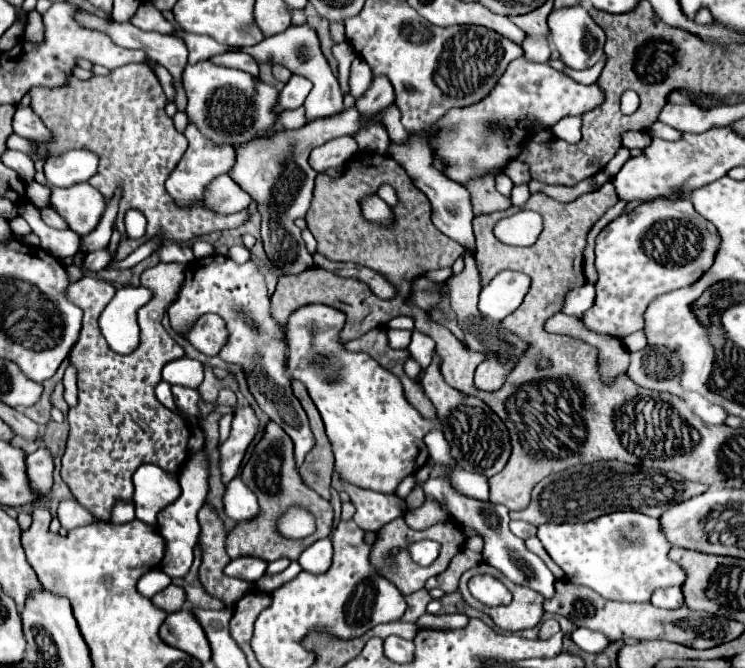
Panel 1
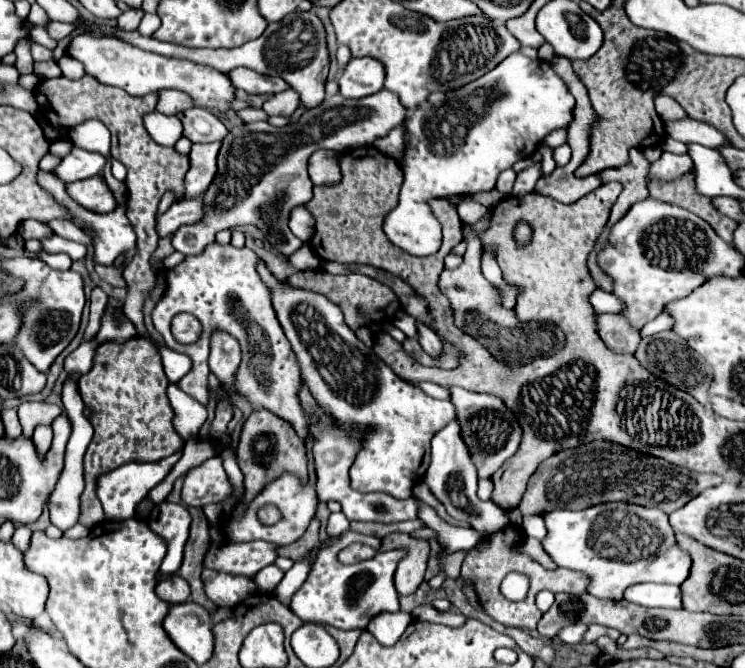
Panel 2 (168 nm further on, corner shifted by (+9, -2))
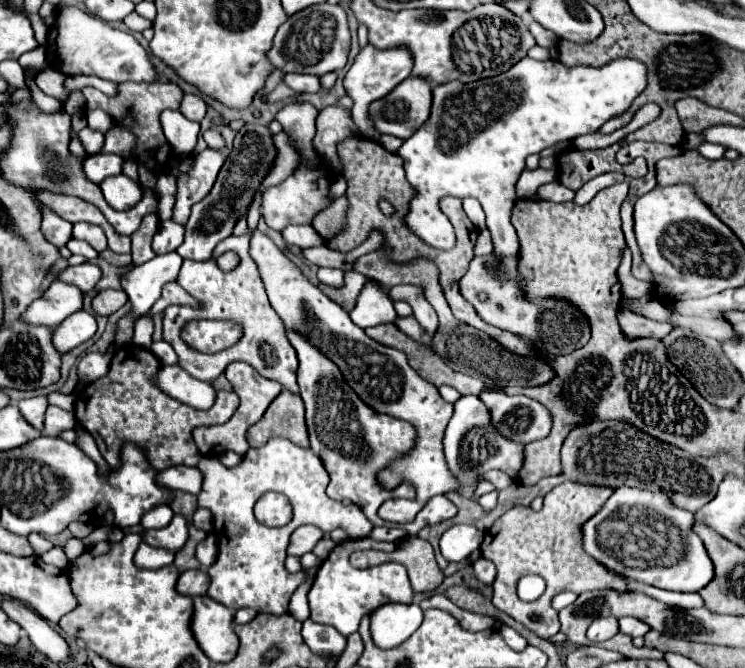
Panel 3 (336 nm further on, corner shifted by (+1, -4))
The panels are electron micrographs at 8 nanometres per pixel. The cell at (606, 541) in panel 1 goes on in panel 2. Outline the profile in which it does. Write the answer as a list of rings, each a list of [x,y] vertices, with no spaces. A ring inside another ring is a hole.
[[[614,501],[582,511],[552,511],[544,517],[548,537],[542,541],[546,553],[560,567],[584,571],[590,577],[588,593],[600,599],[620,601],[626,587],[636,583],[682,585],[692,559],[676,545],[674,529],[662,509]]]

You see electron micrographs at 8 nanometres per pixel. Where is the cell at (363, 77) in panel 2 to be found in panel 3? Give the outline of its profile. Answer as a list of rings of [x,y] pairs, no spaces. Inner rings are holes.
[[[366,45],[360,51],[354,65],[348,69],[348,73],[344,77],[344,89],[346,89],[346,95],[354,101],[352,117],[356,119],[356,125],[362,127],[364,137],[370,137],[370,139],[380,137],[380,135],[376,135],[376,131],[372,131],[372,123],[368,123],[368,105],[372,101],[388,95],[400,81],[404,81],[408,77],[410,69],[412,69],[412,59],[408,59],[408,51],[400,51],[400,47],[396,51],[378,51],[372,45]]]

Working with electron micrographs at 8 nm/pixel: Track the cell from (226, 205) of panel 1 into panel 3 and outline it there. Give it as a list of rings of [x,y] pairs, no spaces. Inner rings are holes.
[[[168,219],[160,223],[160,231],[156,231],[152,247],[156,251],[156,255],[168,253],[168,251],[176,251],[176,247],[180,247],[184,239],[184,225]]]

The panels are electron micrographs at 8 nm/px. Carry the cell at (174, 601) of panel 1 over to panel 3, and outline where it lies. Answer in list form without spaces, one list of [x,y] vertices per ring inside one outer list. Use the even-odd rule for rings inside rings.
[[[200,569],[184,571],[176,583],[176,591],[182,595],[188,595],[188,597],[206,595],[206,589],[208,589],[208,575],[206,575],[206,571],[200,571]]]

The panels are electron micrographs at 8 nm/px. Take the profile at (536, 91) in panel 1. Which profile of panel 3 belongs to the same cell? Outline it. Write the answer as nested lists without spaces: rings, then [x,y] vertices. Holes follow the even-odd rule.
[[[530,57],[520,59],[506,73],[474,83],[444,83],[432,87],[432,109],[428,121],[398,149],[404,159],[406,179],[414,189],[410,209],[404,217],[404,225],[416,233],[426,245],[448,251],[455,245],[455,232],[438,203],[444,197],[474,197],[482,203],[488,217],[488,229],[492,233],[492,255],[498,259],[514,257],[518,253],[518,235],[510,223],[510,213],[516,203],[514,185],[524,169],[524,161],[532,153],[540,153],[562,141],[572,141],[580,135],[598,131],[610,117],[626,111],[632,99],[646,87],[646,67],[636,59],[616,59],[604,67],[566,67],[560,61],[534,61]]]

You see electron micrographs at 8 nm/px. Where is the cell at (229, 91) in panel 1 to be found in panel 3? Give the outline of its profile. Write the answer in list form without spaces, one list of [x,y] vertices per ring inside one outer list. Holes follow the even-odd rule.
[[[58,7],[58,17],[48,33],[48,65],[64,75],[96,75],[112,83],[154,83],[158,71],[144,47],[130,35],[112,29],[102,19],[80,11],[78,7]]]

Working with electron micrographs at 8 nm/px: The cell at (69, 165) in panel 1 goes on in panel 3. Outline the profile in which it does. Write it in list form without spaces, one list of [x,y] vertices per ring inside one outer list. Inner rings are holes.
[[[98,153],[98,155],[86,157],[82,163],[82,169],[84,169],[86,179],[90,179],[92,183],[100,183],[106,177],[122,173],[122,161],[124,159],[120,155]]]

